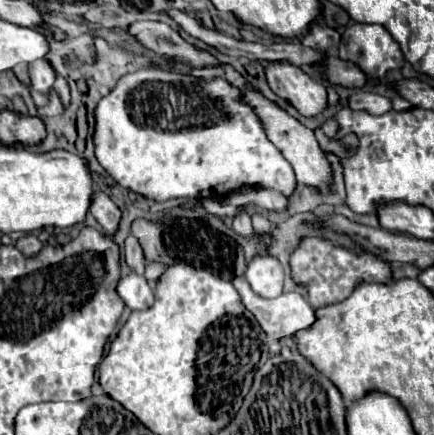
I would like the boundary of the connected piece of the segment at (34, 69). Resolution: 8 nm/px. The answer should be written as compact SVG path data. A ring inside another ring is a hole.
M37 59L29 65L29 79L31 79L31 87L41 91L41 93L49 93L55 81L55 71L53 67L45 61L45 59Z

